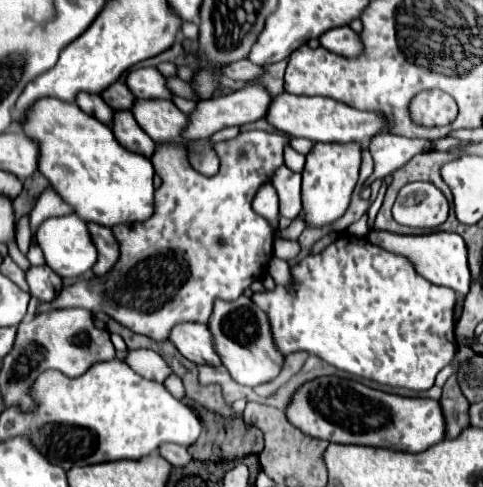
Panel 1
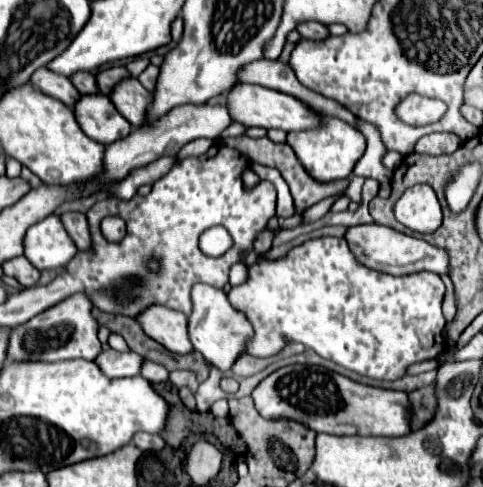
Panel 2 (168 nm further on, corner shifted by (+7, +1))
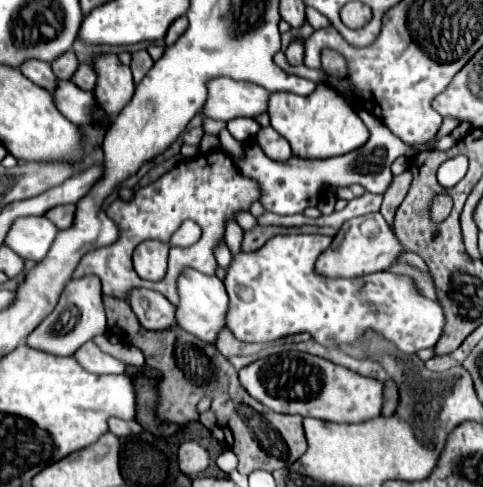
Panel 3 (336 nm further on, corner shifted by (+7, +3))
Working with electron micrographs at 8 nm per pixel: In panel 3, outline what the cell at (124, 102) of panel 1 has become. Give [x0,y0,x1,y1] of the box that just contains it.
[52,52,78,80]

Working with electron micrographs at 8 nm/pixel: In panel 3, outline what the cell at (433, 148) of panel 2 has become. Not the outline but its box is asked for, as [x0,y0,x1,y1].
[236,110,456,214]

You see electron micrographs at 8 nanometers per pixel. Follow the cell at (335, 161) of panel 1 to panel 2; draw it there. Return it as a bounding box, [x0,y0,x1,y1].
[286,116,366,182]

